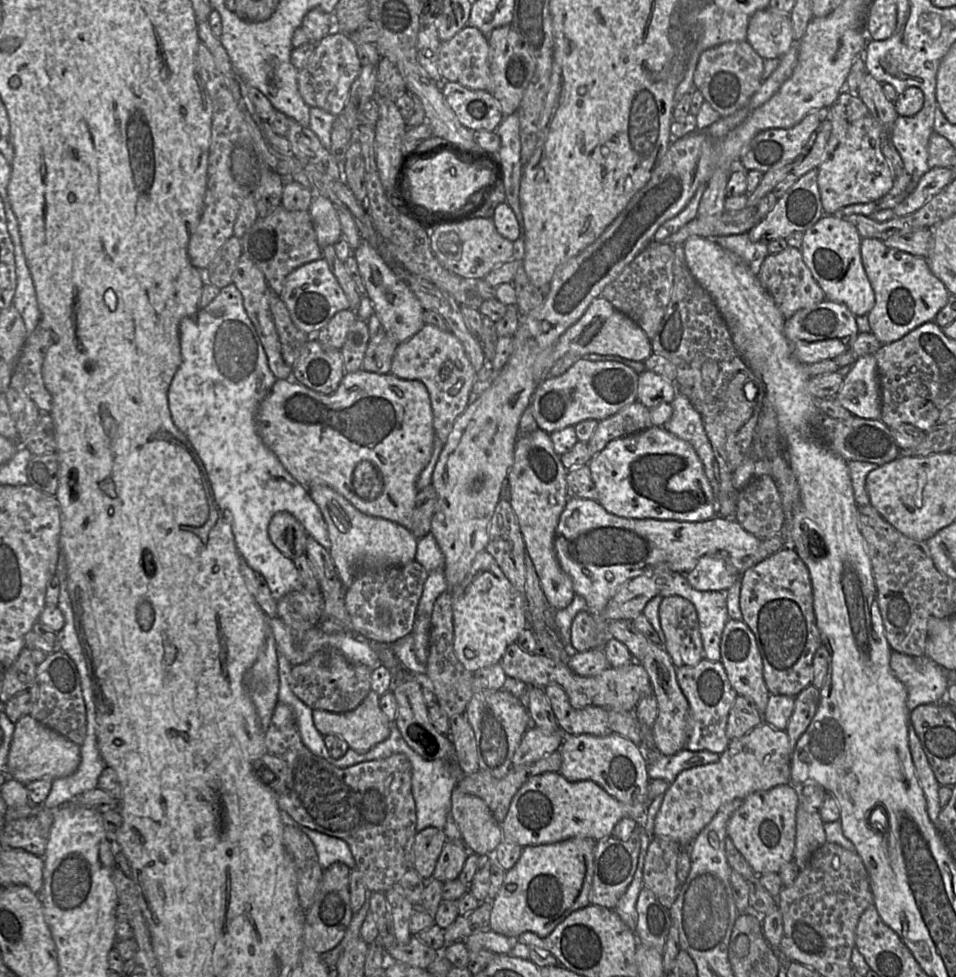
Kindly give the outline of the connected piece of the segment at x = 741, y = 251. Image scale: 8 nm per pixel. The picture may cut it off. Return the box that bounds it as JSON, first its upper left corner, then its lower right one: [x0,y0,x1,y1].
[707,233,769,276]

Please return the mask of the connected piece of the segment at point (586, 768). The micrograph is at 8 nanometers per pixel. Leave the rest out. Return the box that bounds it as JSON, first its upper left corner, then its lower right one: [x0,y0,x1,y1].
[559,732,648,804]

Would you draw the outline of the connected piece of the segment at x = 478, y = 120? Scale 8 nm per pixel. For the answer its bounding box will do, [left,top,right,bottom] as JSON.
[441,81,503,131]

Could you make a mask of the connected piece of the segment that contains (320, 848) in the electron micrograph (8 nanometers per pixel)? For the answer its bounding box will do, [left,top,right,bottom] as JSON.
[302,827,356,869]

